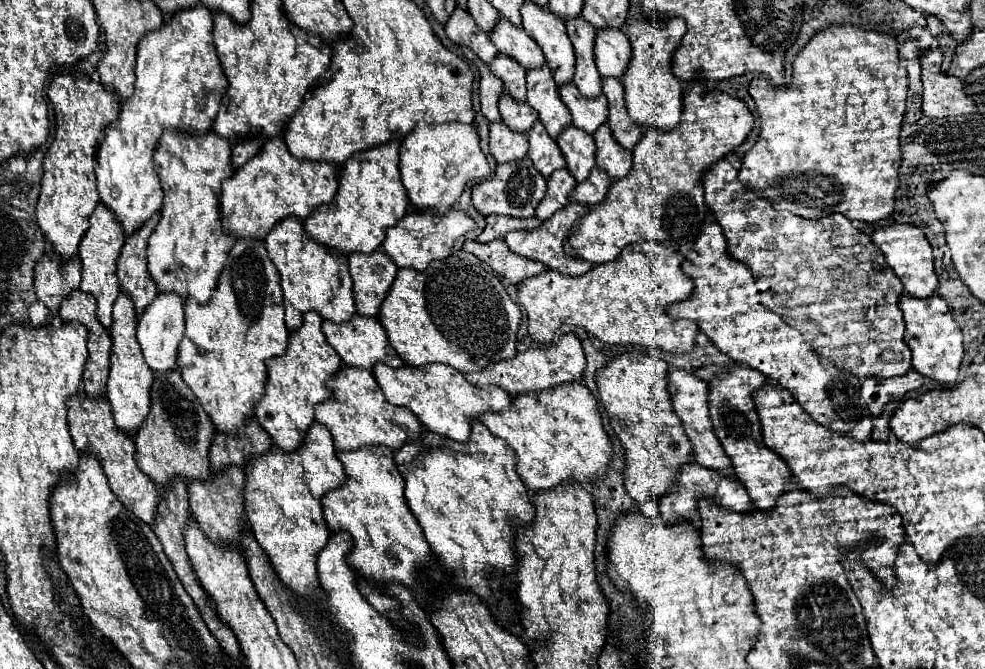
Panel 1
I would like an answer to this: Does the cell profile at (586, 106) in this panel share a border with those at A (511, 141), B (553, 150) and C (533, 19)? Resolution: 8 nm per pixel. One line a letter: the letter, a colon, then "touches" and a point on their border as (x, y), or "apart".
A: apart
B: apart
C: touches (565, 82)

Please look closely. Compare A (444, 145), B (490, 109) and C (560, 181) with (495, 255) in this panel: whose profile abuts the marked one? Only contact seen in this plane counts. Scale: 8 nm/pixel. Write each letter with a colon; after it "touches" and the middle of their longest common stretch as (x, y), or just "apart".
A: apart
B: apart
C: apart

